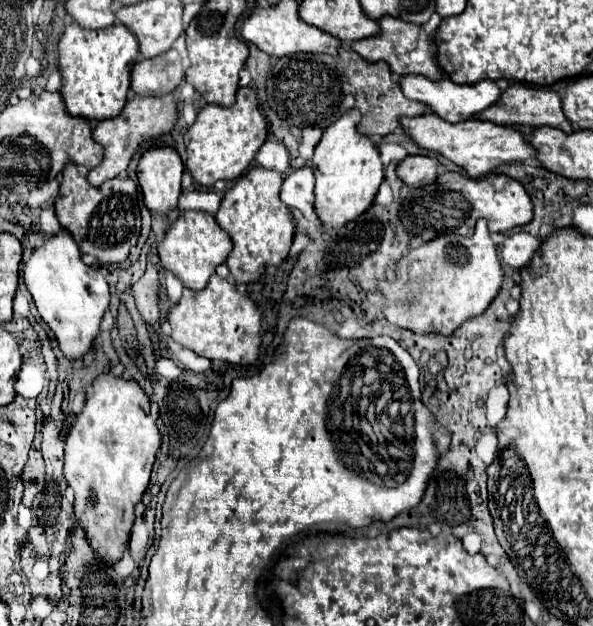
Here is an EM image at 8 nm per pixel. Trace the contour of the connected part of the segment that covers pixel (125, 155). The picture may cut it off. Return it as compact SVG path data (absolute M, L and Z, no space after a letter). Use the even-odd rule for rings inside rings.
M174 93L168 95L160 95L160 97L140 97L134 95L132 99L126 101L124 109L120 115L112 117L112 119L104 119L96 125L92 137L94 141L98 141L104 147L104 159L100 165L96 165L90 173L88 173L88 181L92 185L100 185L108 179L118 177L122 171L128 169L132 157L136 153L140 153L142 149L156 145L160 141L160 137L168 135L174 125L178 123L178 99Z

